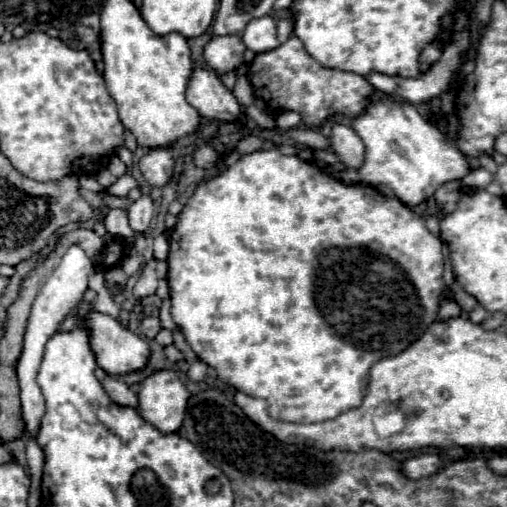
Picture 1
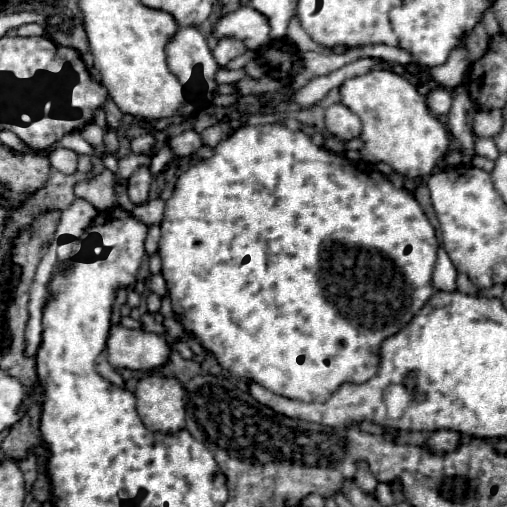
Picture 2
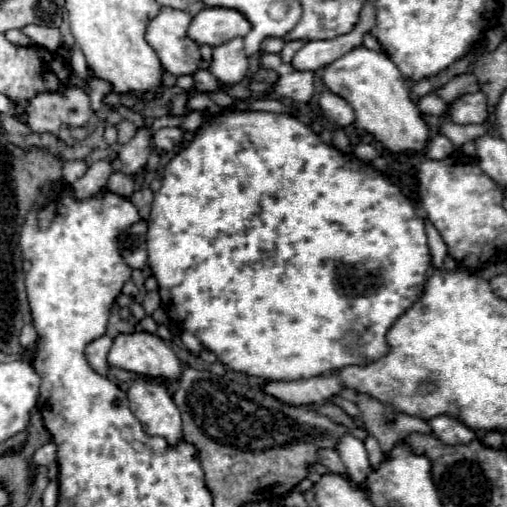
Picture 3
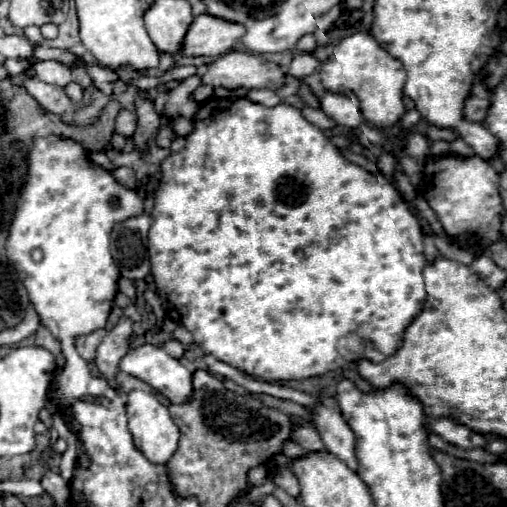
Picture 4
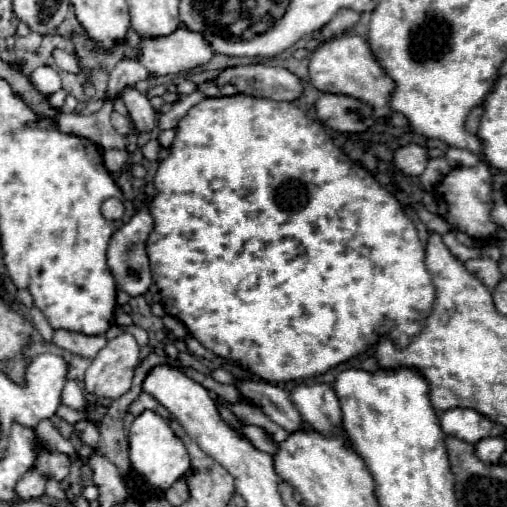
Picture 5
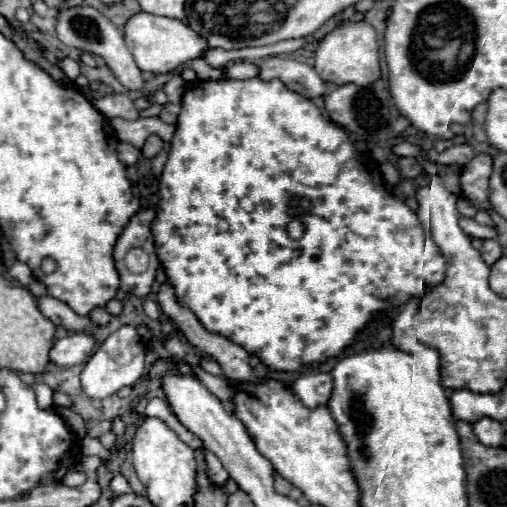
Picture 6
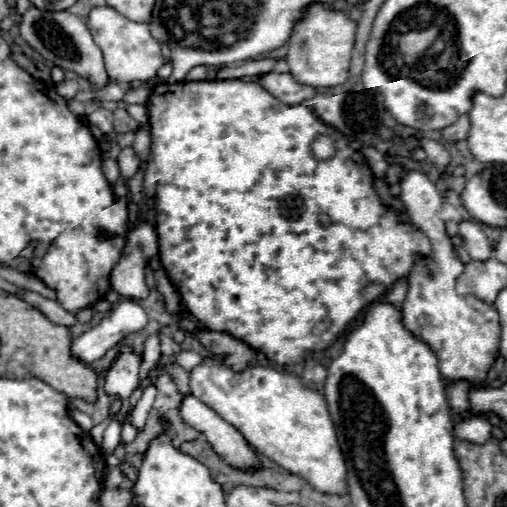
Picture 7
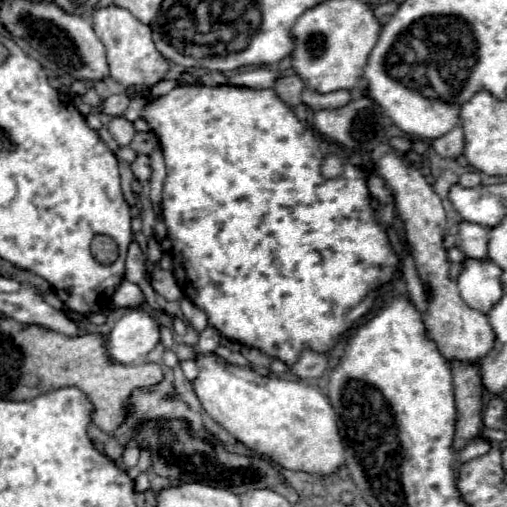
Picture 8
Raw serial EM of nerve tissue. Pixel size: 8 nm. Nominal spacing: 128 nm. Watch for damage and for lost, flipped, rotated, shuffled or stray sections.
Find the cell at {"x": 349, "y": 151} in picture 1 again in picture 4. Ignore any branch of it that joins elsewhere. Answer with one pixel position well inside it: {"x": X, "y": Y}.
{"x": 347, "y": 112}

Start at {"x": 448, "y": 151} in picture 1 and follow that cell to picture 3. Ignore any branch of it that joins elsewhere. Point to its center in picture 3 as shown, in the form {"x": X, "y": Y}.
{"x": 370, "y": 81}

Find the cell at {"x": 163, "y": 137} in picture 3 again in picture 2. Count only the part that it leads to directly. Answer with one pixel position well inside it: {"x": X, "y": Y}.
{"x": 189, "y": 143}

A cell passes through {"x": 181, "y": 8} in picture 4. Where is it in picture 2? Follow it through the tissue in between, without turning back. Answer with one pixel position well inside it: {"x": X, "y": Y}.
{"x": 187, "y": 54}

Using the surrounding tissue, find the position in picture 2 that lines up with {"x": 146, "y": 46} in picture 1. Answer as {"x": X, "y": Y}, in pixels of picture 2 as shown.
{"x": 143, "y": 33}

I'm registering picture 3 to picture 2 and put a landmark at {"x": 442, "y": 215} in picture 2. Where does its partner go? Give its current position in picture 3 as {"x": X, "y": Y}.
{"x": 436, "y": 207}

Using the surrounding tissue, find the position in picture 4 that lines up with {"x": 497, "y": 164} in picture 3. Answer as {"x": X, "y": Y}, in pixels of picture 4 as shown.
{"x": 498, "y": 164}

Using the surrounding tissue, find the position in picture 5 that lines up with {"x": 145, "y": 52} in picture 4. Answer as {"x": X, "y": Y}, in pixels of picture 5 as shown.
{"x": 142, "y": 61}

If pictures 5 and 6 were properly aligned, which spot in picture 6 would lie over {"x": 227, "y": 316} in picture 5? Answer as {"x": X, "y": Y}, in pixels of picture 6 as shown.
{"x": 233, "y": 310}

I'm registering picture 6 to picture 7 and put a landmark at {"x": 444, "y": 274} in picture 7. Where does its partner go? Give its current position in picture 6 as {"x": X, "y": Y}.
{"x": 449, "y": 263}

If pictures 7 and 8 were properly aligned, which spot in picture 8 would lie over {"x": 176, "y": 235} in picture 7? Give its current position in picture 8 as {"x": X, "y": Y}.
{"x": 184, "y": 251}

